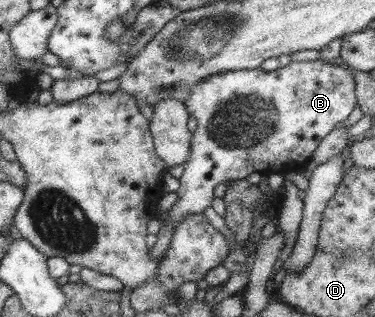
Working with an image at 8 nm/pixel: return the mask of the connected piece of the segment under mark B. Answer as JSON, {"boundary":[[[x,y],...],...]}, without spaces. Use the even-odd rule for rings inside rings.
{"boundary":[[[321,59],[317,61],[291,62],[282,69],[266,72],[258,69],[239,69],[235,72],[216,73],[207,77],[191,89],[185,104],[197,119],[197,130],[192,137],[190,157],[184,164],[184,171],[177,190],[179,200],[169,210],[170,217],[161,224],[152,258],[162,259],[171,245],[171,237],[183,219],[192,214],[203,213],[212,205],[214,189],[228,180],[239,180],[252,175],[254,171],[266,176],[271,173],[285,174],[296,171],[296,167],[310,161],[318,141],[322,141],[338,123],[346,121],[356,107],[356,82],[350,68],[330,65]]]}

